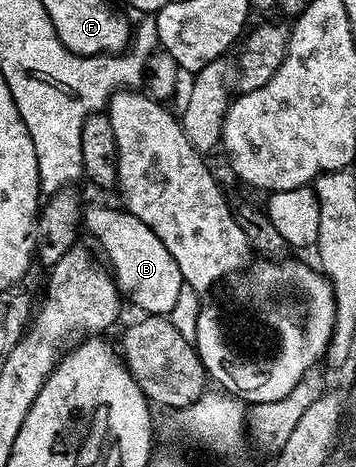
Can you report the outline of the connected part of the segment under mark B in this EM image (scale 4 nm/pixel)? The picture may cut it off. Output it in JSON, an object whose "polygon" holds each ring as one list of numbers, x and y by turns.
{"polygon":[[92,206,83,211,82,226,94,241,100,242,104,249,110,273,125,299,128,298,145,315,171,315,174,300,178,300,178,292,182,279,178,272,178,264,174,264,174,256,166,252,166,244,138,220,138,216,129,214,123,208,111,210,108,206]]}

